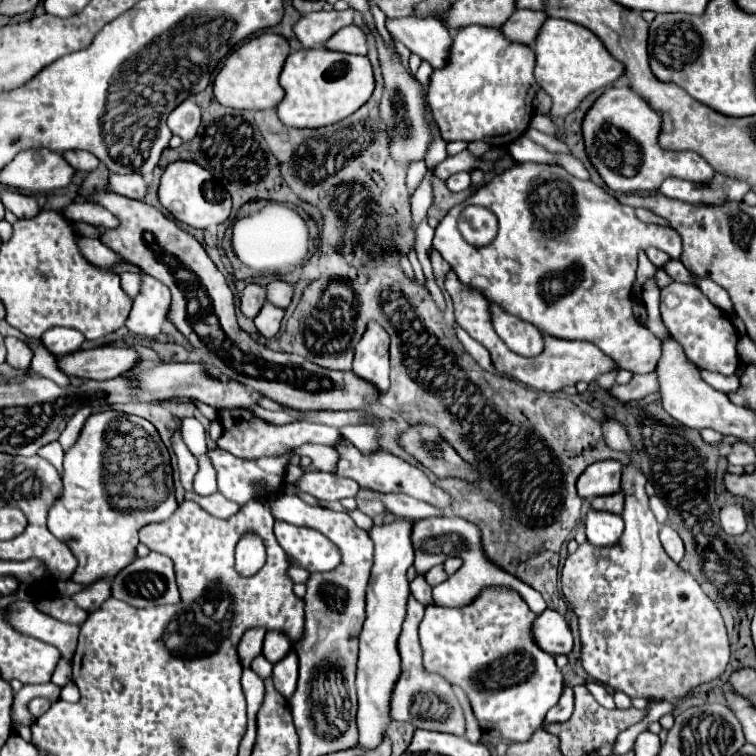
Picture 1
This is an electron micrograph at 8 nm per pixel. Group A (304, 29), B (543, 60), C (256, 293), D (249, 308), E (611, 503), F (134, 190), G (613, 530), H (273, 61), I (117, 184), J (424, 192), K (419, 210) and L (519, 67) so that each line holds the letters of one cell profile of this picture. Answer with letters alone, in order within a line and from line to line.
A
B
C D
E
F I
G
H
J K
L

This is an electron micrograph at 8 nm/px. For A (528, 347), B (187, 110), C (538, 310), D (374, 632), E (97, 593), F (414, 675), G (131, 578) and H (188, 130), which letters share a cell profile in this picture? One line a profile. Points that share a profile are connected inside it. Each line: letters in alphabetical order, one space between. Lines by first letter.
A
B H
C
D
E
F
G

